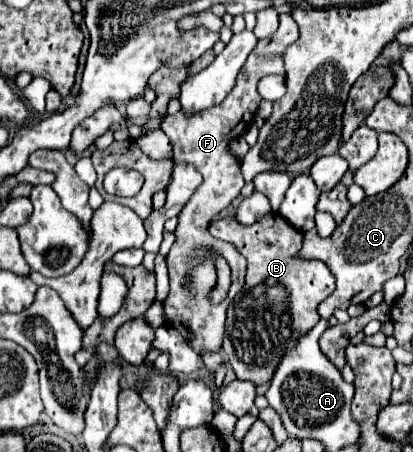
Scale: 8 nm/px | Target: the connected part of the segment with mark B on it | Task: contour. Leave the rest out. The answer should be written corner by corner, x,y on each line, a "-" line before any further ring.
278,212
266,214
264,218
260,218
258,222
250,224
250,226
238,224
236,218
220,218
210,224
210,232
212,232
212,236
232,242
242,252
242,256
248,260
246,284
244,284
244,290
242,290
240,302
238,302
240,306
230,304
230,308
228,308
222,350
238,378
250,380
254,384
270,382
280,360
288,352
292,352
296,342
306,332
310,332
316,326
316,322
320,320
316,308
324,298
328,298
334,292
334,286
336,286
334,274
330,272
330,268
326,264
322,264
318,260
298,260
296,258
298,244
302,244
302,232
298,232
296,228
290,228
290,224
286,224
286,220
282,220
282,216

